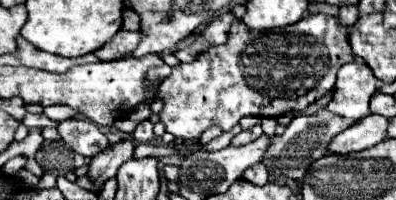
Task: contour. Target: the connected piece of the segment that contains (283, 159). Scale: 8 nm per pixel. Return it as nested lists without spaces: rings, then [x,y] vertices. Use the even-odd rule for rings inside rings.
[[[320,109],[318,115],[304,115],[304,117],[296,117],[290,121],[290,125],[286,127],[282,137],[272,139],[272,145],[264,157],[264,163],[268,167],[268,173],[276,173],[276,175],[284,175],[288,179],[302,179],[304,173],[308,171],[310,163],[314,163],[316,159],[326,155],[326,147],[330,145],[330,139],[334,139],[334,135],[338,135],[340,131],[344,131],[346,127],[350,127],[354,121],[340,115],[330,113],[328,109]]]

